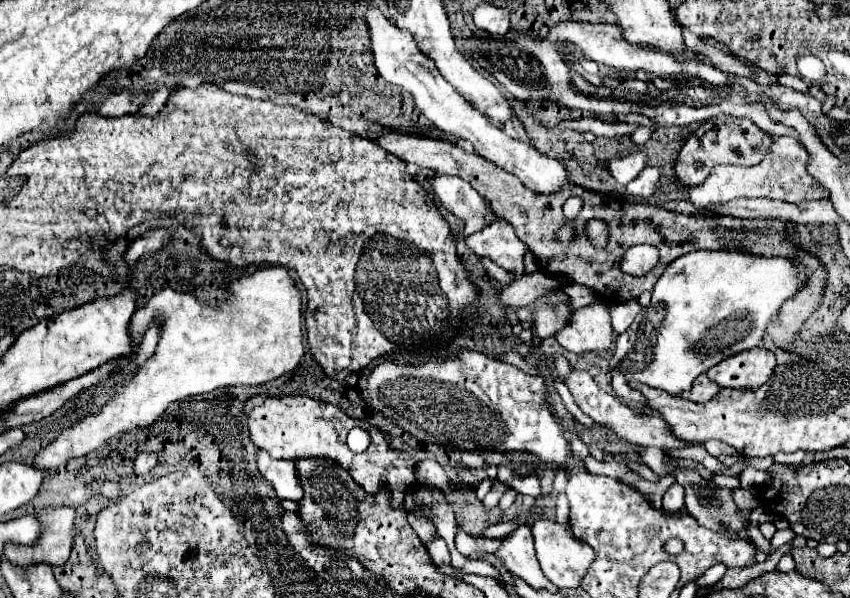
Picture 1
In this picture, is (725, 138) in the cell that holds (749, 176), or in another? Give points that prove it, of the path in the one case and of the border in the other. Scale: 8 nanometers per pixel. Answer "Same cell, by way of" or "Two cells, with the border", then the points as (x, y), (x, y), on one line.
Two cells, with the border (681, 186), (694, 187), (702, 185), (716, 166), (738, 165), (754, 167), (758, 165), (773, 146), (774, 138)

